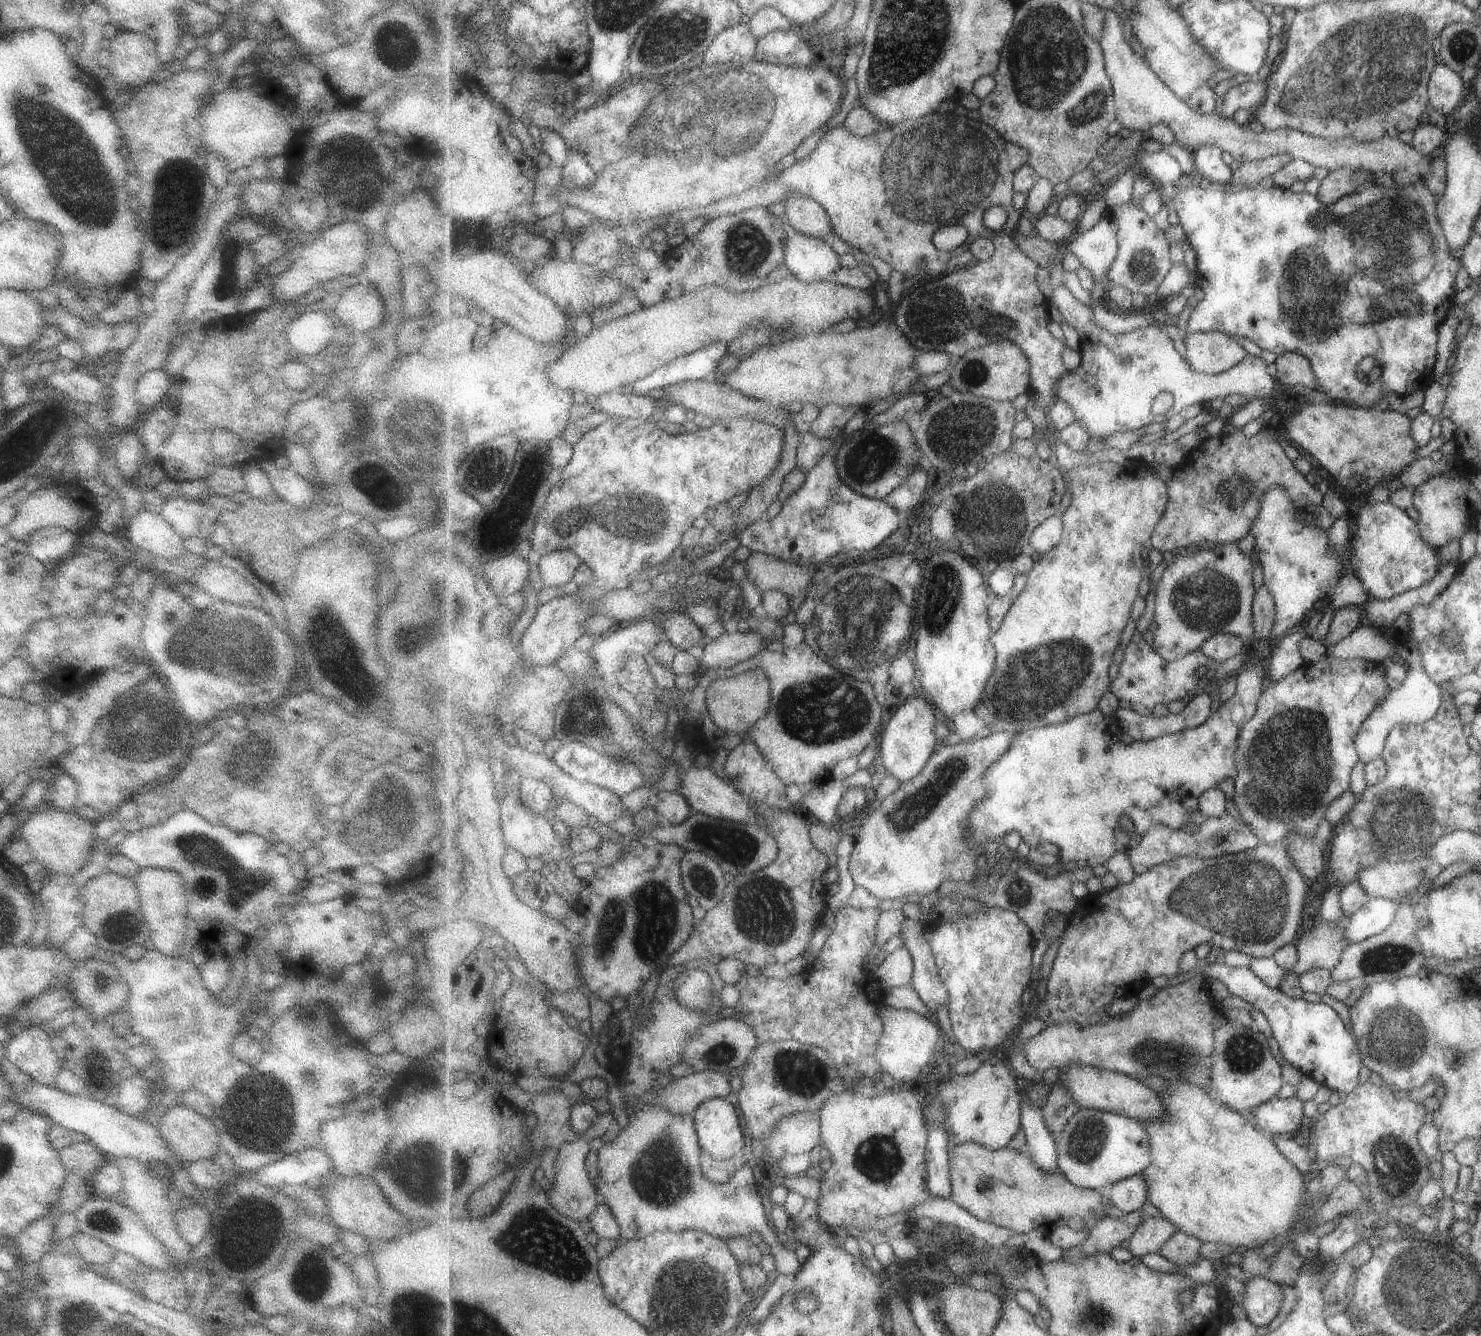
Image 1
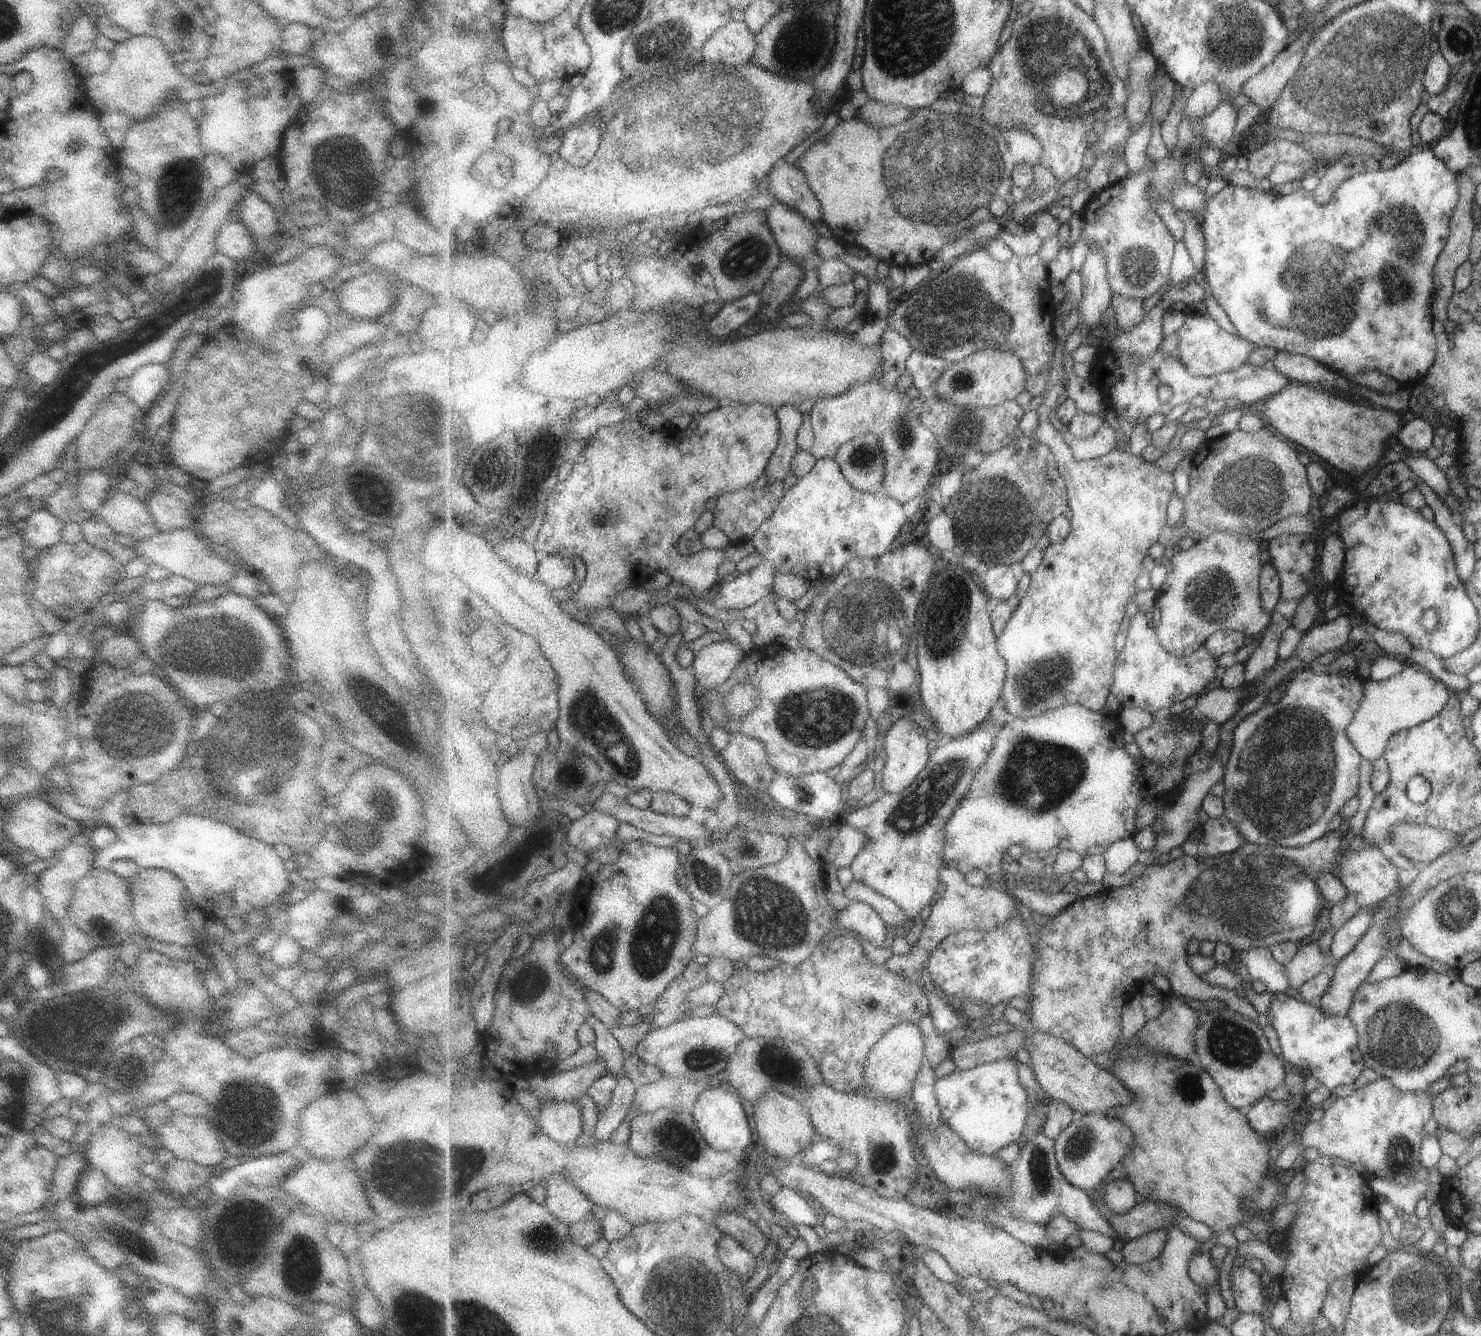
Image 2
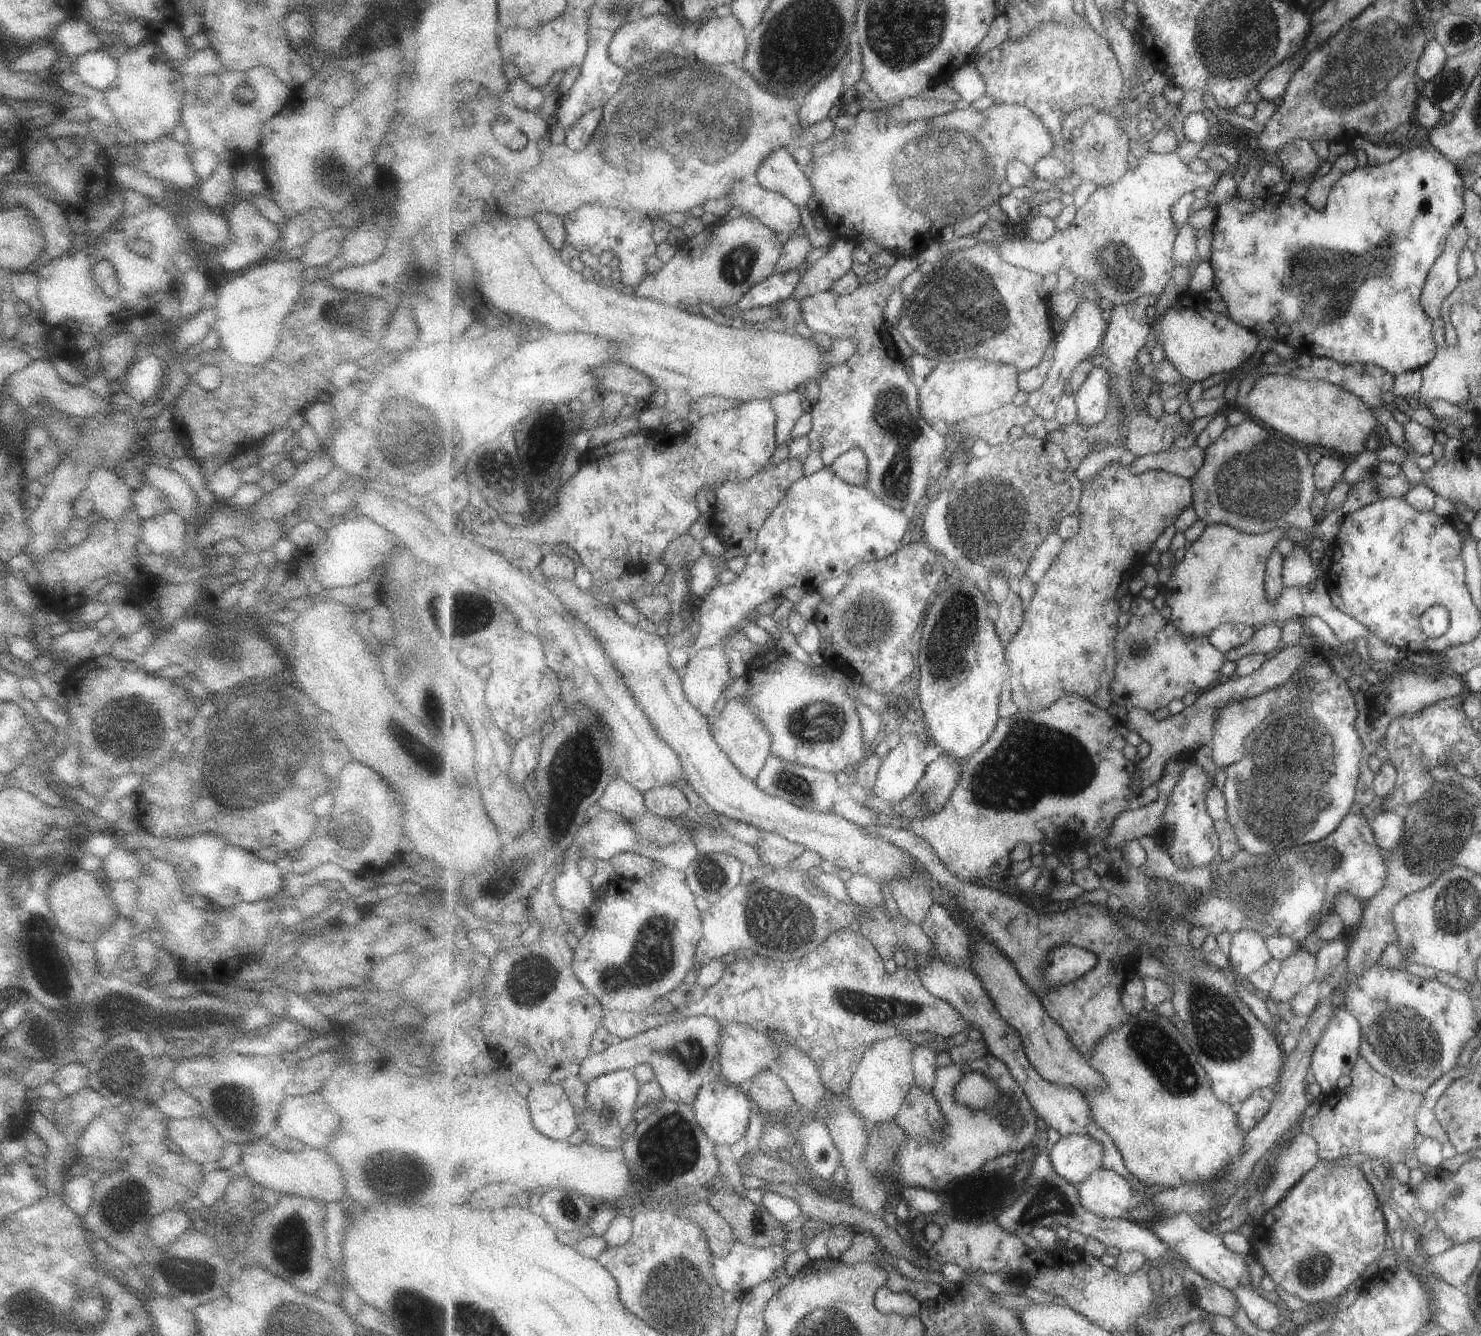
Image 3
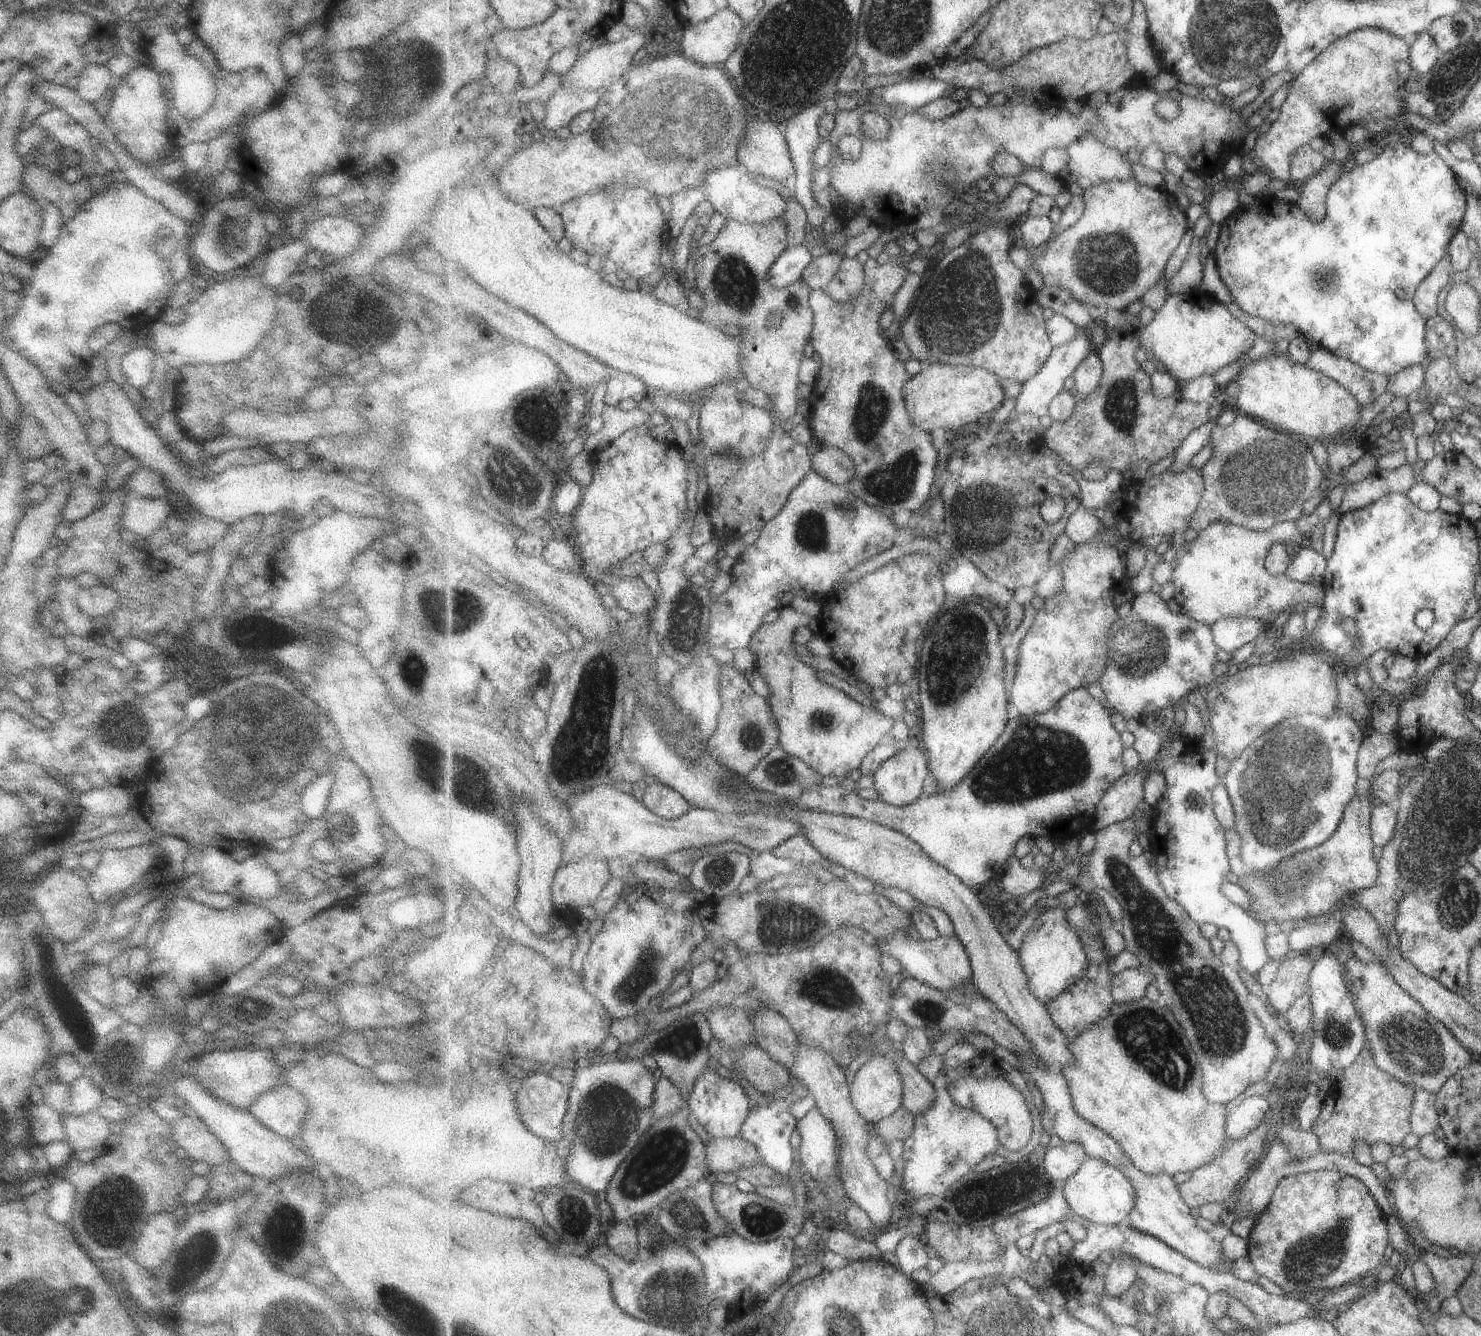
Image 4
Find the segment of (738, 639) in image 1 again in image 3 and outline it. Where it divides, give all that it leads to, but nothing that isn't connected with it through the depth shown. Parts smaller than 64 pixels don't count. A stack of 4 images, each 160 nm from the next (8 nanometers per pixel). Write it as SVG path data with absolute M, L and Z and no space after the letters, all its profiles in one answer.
M721 645L700 650L681 673L684 682L684 691L688 699L700 709L705 715L714 714L722 704L722 692L727 688L727 684L732 682L731 672L729 672L729 656L725 654Z

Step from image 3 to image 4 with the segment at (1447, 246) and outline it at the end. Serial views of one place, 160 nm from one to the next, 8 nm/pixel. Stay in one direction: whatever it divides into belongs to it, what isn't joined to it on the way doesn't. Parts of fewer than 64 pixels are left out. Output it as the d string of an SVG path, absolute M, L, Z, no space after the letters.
M1445 246L1443 256L1428 274L1421 279L1412 298L1416 311L1425 320L1436 315L1437 295L1441 292L1441 289L1447 288L1453 272L1454 270L1448 257L1448 248Z

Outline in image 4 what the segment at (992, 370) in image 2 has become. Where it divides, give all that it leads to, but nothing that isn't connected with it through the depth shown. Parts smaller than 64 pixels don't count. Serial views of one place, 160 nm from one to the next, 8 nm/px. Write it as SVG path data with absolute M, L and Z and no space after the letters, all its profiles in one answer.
M933 363L912 376L904 386L904 397L916 427L927 432L935 428L942 428L947 432L949 428L957 430L961 426L977 422L985 414L992 414L1007 398L1001 386L1001 377L989 369L945 363Z

